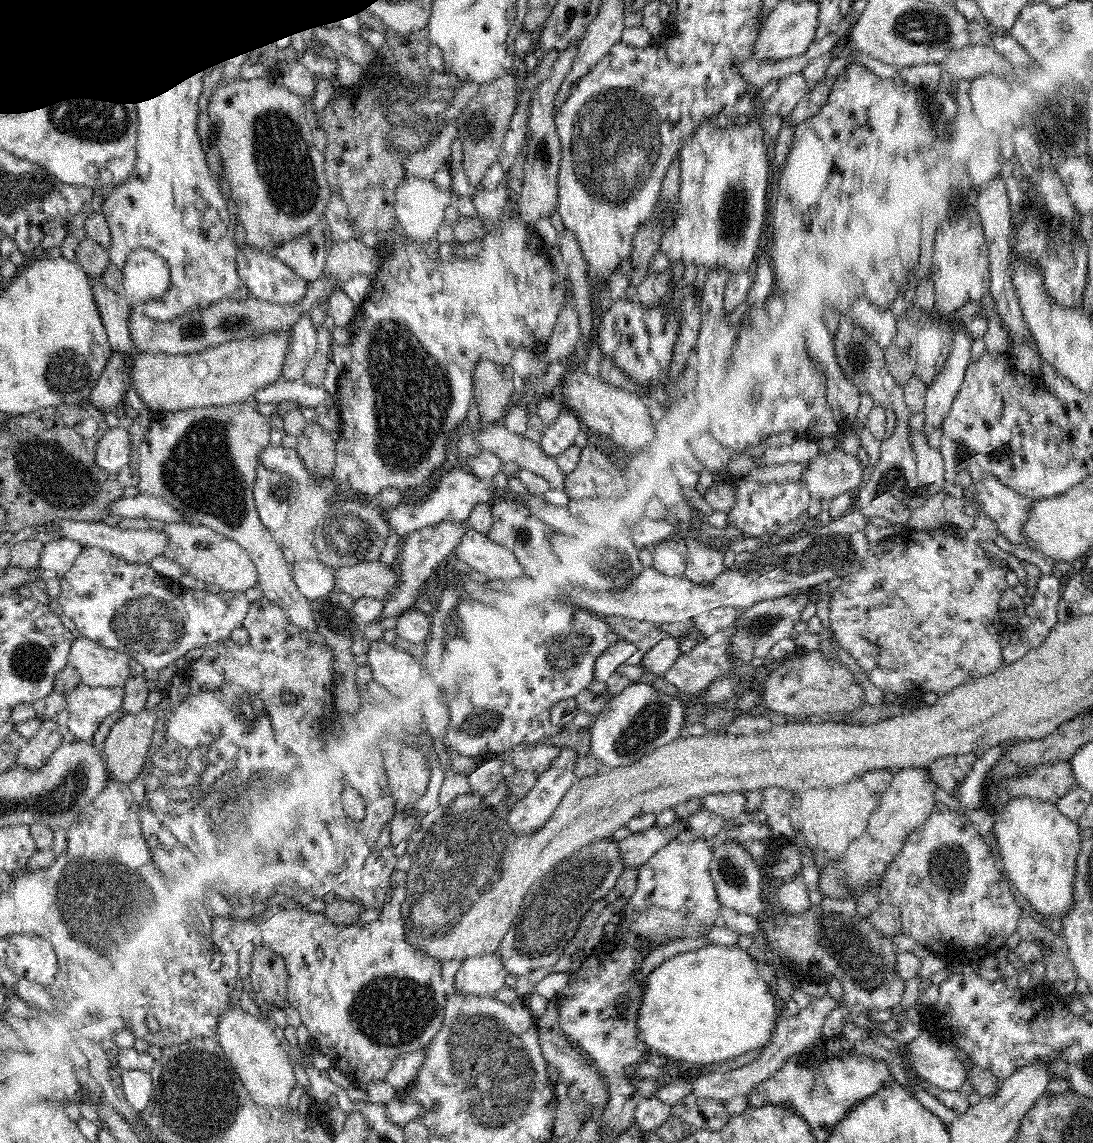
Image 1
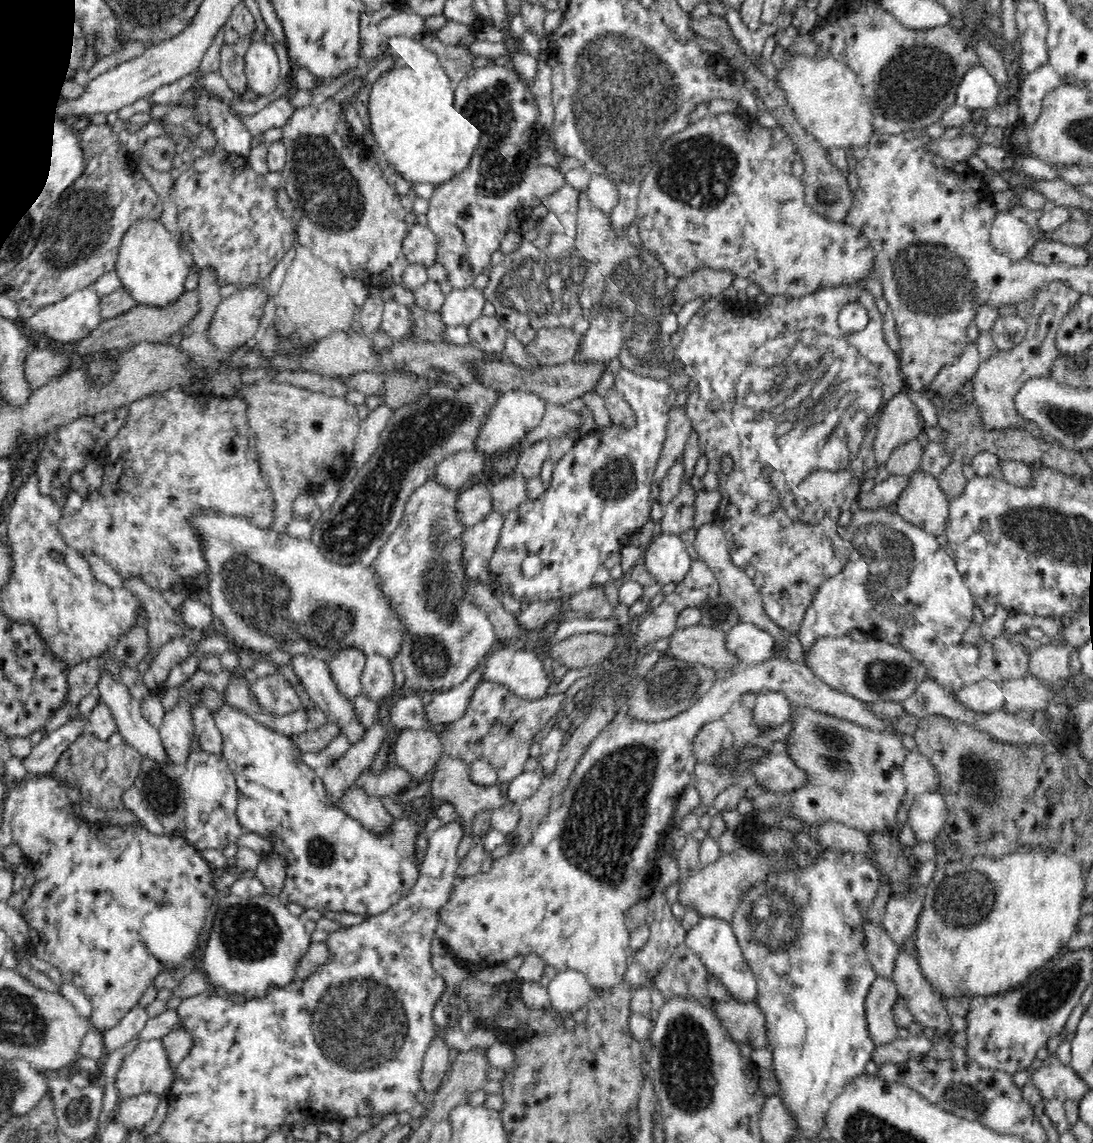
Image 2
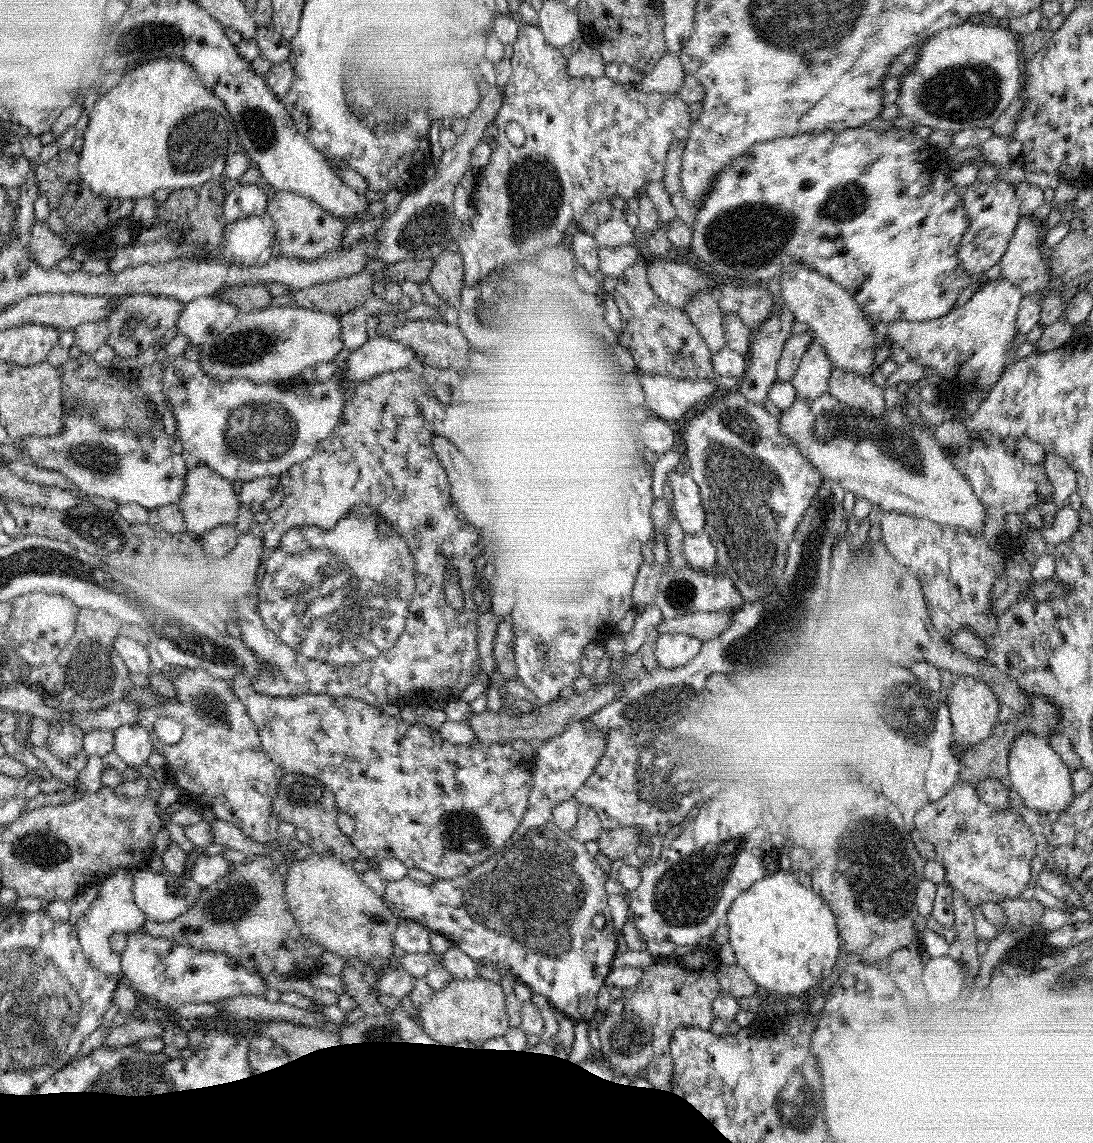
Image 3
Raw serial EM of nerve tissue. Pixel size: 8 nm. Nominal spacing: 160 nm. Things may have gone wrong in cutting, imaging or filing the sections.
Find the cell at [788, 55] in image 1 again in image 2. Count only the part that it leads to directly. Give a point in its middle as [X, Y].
[146, 1069]

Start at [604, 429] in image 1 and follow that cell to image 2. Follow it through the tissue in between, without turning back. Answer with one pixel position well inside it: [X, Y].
[367, 809]

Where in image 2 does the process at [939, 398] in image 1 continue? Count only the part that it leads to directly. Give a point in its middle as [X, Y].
[42, 758]

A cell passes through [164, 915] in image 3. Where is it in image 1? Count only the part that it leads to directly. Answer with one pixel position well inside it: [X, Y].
[138, 1086]

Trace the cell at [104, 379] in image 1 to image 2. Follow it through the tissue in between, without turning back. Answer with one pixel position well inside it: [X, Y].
[899, 919]

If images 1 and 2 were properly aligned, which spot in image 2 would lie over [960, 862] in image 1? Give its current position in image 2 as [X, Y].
[216, 248]

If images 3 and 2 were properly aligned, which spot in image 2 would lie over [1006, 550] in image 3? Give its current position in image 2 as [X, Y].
[138, 472]

